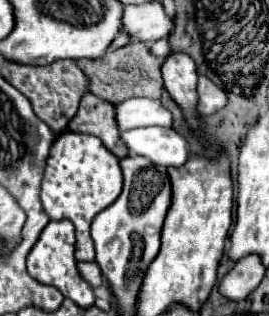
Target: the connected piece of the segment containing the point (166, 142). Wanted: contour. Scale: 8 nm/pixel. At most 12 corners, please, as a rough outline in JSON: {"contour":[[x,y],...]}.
{"contour":[[172,127],[120,133],[132,155],[164,167],[188,159],[188,143]]}

